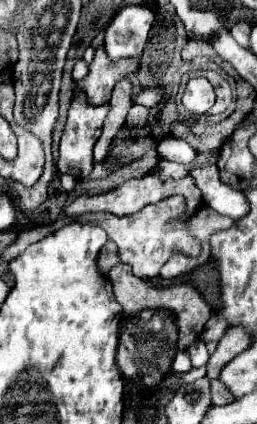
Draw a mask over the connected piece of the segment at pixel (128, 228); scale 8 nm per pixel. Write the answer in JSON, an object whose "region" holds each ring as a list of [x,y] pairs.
{"region":[[[175,195],[175,197],[167,197],[159,203],[148,205],[141,211],[137,211],[135,215],[111,215],[111,213],[95,213],[95,215],[83,215],[83,217],[73,217],[73,219],[63,219],[57,221],[55,225],[51,225],[51,229],[67,223],[67,221],[83,221],[83,223],[95,223],[99,227],[103,227],[109,235],[109,239],[113,239],[117,243],[119,249],[119,259],[121,263],[127,263],[133,267],[133,275],[141,277],[141,279],[151,279],[159,275],[159,269],[165,265],[165,261],[171,257],[173,251],[183,251],[185,255],[199,255],[199,241],[189,235],[185,221],[181,225],[177,225],[175,229],[167,229],[165,223],[171,217],[177,217],[185,213],[185,201],[183,197]]]}

